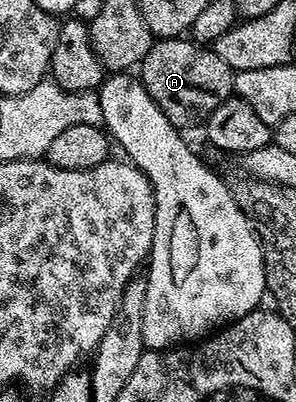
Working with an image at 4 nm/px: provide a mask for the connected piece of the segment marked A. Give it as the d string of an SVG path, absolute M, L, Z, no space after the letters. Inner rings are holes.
M189 38L158 39L139 65L141 85L165 117L178 126L208 121L209 115L234 95L234 75L233 69L213 52L212 47L195 44Z

